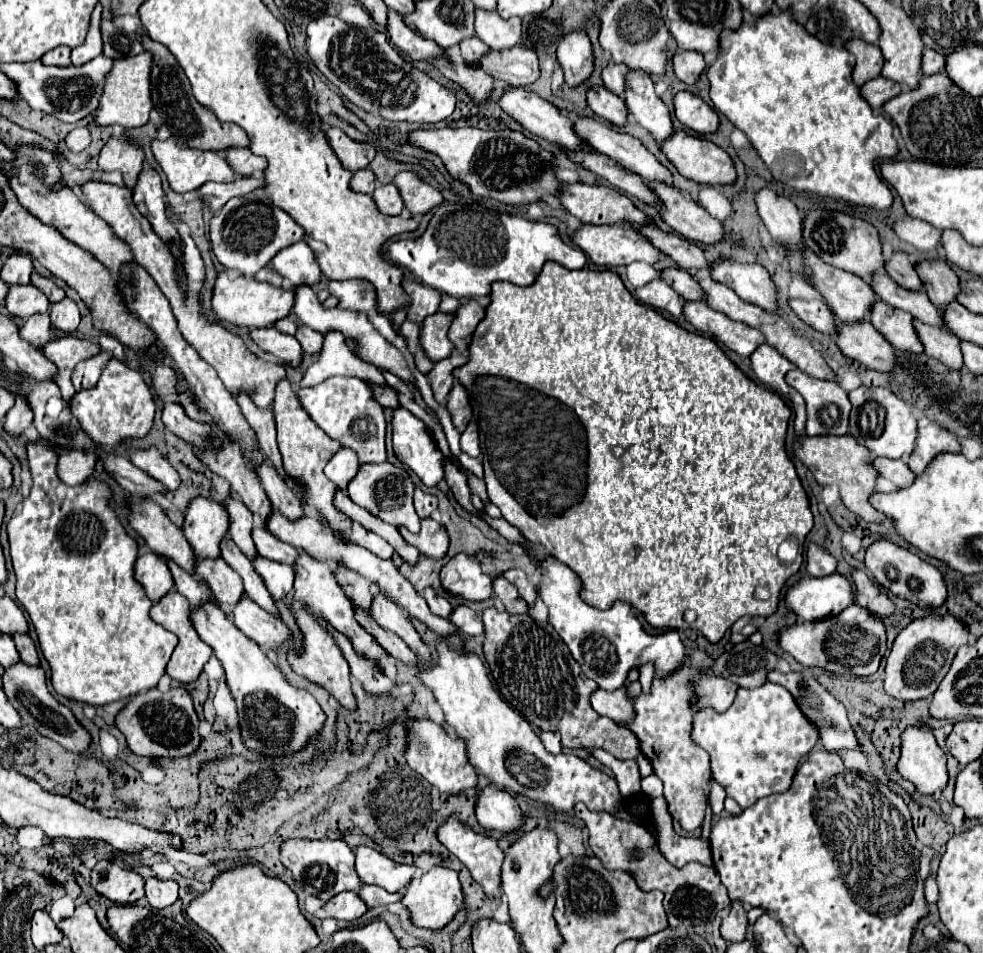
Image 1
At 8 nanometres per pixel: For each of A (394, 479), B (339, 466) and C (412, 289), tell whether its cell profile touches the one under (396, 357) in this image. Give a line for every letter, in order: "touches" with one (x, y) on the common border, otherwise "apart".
A: apart
B: apart
C: apart

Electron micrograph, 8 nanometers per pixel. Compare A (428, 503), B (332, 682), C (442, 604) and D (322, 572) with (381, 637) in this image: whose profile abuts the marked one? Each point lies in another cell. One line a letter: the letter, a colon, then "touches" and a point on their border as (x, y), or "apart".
A: apart
B: apart
C: apart
D: touches (367, 632)

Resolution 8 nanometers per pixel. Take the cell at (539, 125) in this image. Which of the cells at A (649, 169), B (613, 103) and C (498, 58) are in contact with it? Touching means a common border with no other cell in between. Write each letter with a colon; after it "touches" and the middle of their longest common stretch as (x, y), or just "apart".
A: touches (580, 137)
B: apart
C: touches (517, 86)

